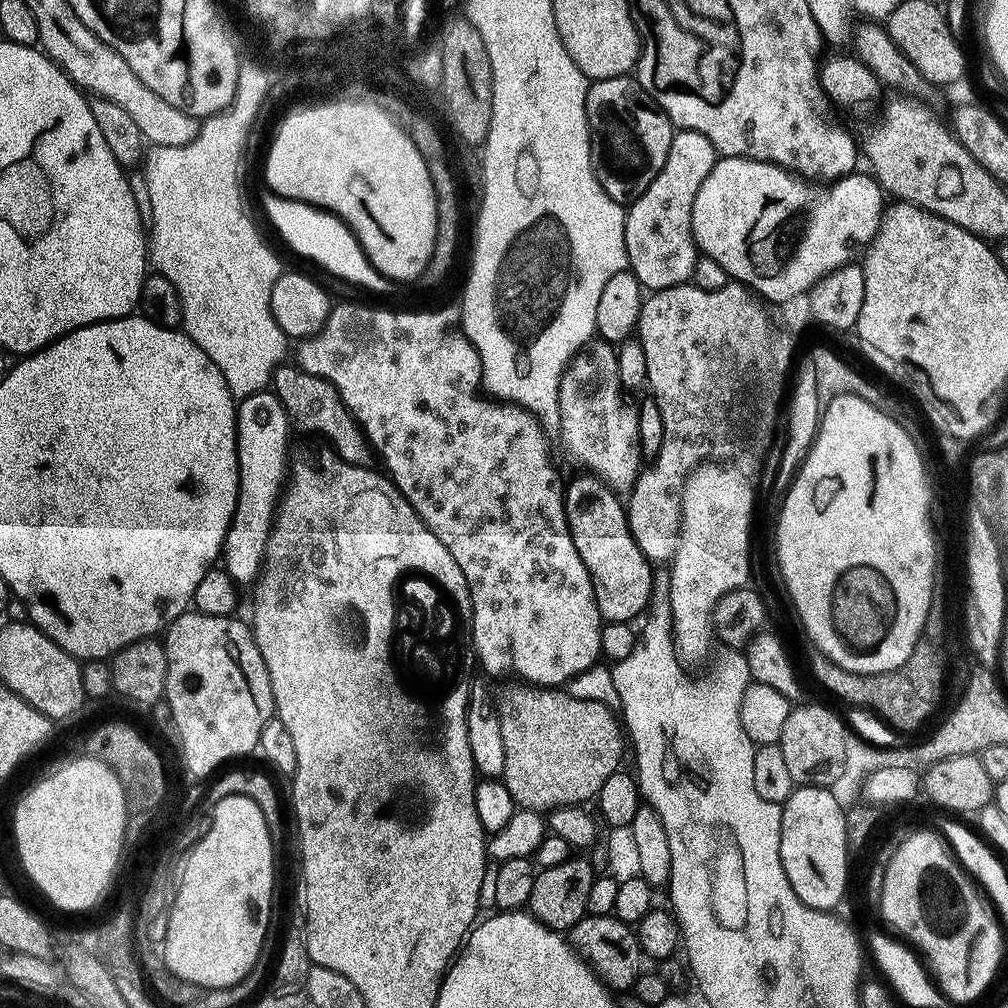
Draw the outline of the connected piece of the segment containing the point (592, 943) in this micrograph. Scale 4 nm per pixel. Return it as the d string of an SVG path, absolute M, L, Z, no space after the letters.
M586 915L569 930L566 939L587 960L592 971L609 989L620 994L635 989L636 980L645 967L646 955L640 945L637 929L633 925L620 921L616 915Z

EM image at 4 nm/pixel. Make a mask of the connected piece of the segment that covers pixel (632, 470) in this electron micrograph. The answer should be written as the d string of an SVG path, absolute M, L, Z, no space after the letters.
M593 339L591 343L580 349L568 364L568 369L562 374L560 379L560 390L558 392L558 402L560 403L560 431L558 439L564 443L564 452L576 464L581 464L585 473L597 476L603 484L607 484L609 488L615 490L617 493L624 494L632 488L636 483L637 476L642 471L642 457L640 455L639 442L639 414L637 412L637 405L635 403L628 404L626 397L626 389L620 384L618 372L618 358L617 349L613 345L599 339Z

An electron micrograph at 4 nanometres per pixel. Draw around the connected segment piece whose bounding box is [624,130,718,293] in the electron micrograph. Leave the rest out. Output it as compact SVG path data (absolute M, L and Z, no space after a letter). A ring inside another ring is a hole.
M677 131L670 142L670 154L666 154L666 166L662 166L658 178L654 178L654 182L650 182L650 186L646 186L644 193L633 204L627 205L624 233L626 234L628 268L638 278L641 289L654 293L691 281L694 262L698 255L696 239L692 236L694 198L698 194L702 182L706 182L717 159L717 150L710 142L710 138L706 138L706 134Z

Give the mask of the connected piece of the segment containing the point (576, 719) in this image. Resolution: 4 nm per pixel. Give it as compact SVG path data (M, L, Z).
M533 687L528 692L512 688L498 703L502 743L506 749L503 782L517 809L547 814L554 808L584 806L595 801L602 782L621 771L620 758L626 752L626 736L617 713L609 705L579 700L559 687Z

